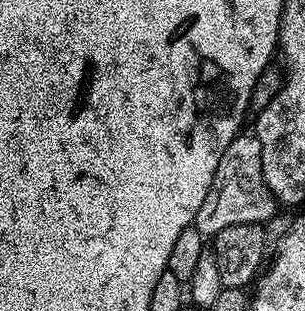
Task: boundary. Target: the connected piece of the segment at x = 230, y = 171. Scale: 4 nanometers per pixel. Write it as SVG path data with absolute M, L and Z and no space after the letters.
M245 133L237 135L226 152L221 155L205 202L201 205L201 209L197 209L193 225L204 238L212 238L221 229L227 229L230 225L266 224L265 221L272 217L275 207L277 208L274 196L261 180L263 169L259 164L258 140L253 135L248 137L245 135Z

